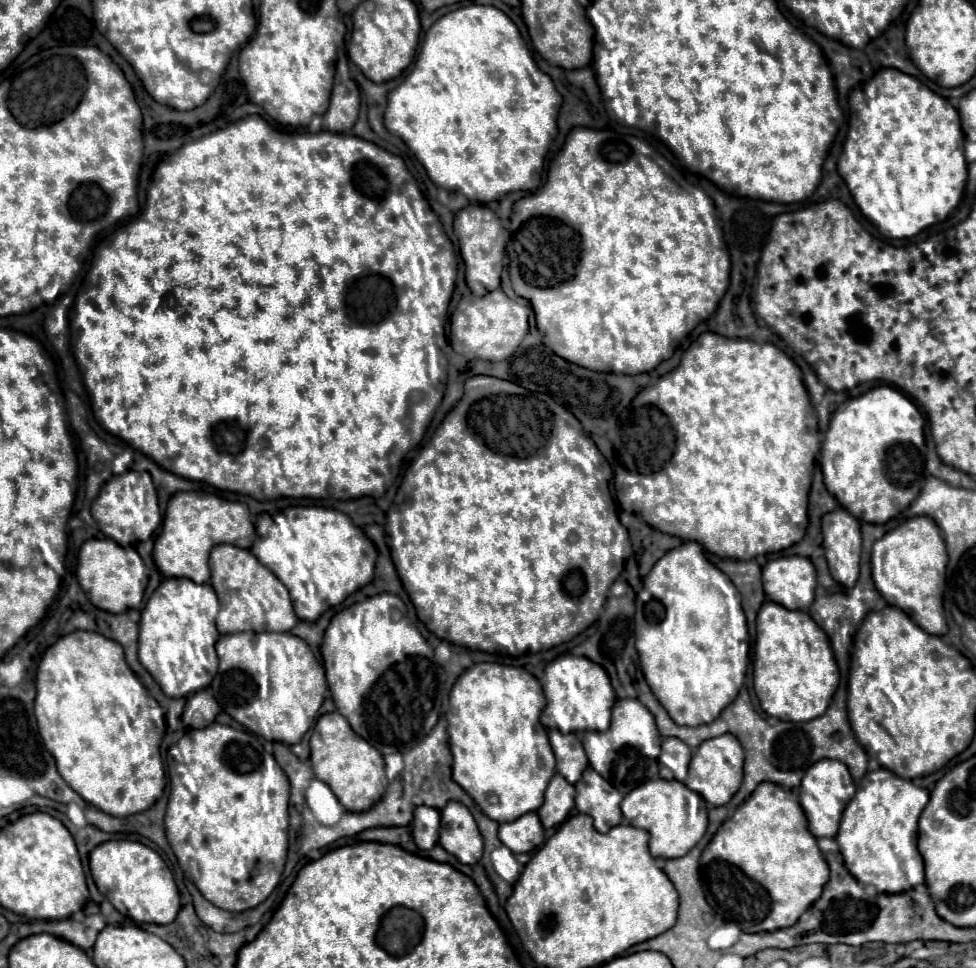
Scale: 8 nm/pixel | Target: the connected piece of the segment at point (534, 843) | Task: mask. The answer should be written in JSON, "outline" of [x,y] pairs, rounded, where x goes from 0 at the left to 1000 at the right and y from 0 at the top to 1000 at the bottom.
{"outline":[[[542,839],[528,849],[511,853],[511,868],[519,874],[526,882],[544,880],[556,870],[556,853],[550,847],[548,839]]]}

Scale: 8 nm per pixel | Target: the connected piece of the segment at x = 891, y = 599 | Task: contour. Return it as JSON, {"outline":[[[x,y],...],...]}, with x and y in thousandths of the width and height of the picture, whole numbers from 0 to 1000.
{"outline":[[[938,533],[909,550],[894,562],[892,587],[894,601],[909,624],[923,628],[935,643],[940,643],[948,653],[966,657],[970,655],[966,630],[966,613],[968,608],[968,585],[970,568],[964,548],[958,537],[952,533]]]}

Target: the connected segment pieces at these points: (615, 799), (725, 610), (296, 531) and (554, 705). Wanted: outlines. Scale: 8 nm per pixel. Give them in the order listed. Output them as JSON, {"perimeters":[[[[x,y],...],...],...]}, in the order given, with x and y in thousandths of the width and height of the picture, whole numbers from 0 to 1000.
{"perimeters":[[[[608,793],[597,798],[597,804],[589,810],[589,834],[597,841],[608,845],[608,851],[614,860],[624,860],[628,853],[636,851],[636,826],[638,822]]],[[[700,560],[681,570],[681,574],[675,576],[659,597],[654,619],[657,616],[657,620],[665,620],[667,614],[681,626],[681,636],[651,634],[651,669],[667,715],[696,750],[718,750],[731,746],[753,723],[761,709],[767,684],[767,653],[754,610],[749,599],[724,579],[714,560]]],[[[300,523],[286,533],[267,531],[261,541],[263,558],[257,570],[296,610],[302,634],[308,640],[325,640],[333,630],[349,624],[360,612],[382,597],[386,568],[362,537],[339,525]]],[[[577,678],[560,686],[554,709],[560,721],[560,729],[554,740],[554,748],[558,752],[571,752],[573,756],[624,752],[624,731],[628,729],[630,715],[626,711],[622,694],[614,686],[595,678]]]]}

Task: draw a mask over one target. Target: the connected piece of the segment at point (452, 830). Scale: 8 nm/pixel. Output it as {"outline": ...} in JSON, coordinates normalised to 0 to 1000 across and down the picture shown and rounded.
{"outline":[[[460,829],[452,837],[450,872],[472,893],[489,893],[493,888],[495,866],[483,839],[472,829]]]}

